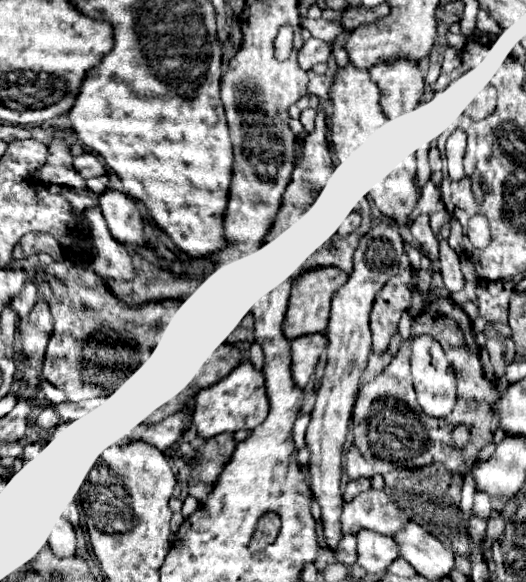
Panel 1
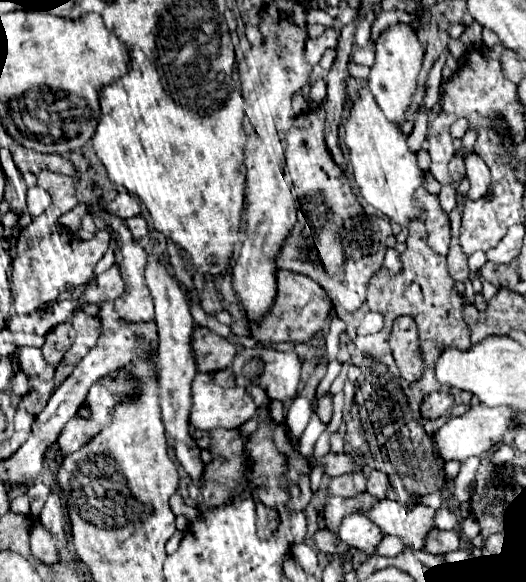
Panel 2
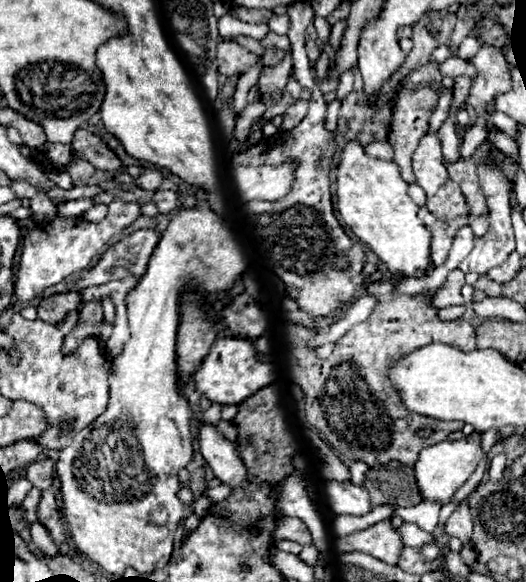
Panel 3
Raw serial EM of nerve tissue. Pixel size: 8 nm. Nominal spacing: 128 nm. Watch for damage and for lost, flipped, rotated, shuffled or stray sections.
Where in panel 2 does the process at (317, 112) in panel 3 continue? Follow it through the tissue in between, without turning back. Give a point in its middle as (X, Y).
(316, 199)

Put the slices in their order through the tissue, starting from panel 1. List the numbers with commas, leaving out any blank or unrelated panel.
1, 2, 3

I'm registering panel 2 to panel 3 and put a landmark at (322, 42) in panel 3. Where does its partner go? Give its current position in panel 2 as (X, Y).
(335, 18)

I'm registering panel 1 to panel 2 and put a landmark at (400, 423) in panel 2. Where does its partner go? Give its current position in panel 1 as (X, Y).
(419, 463)

